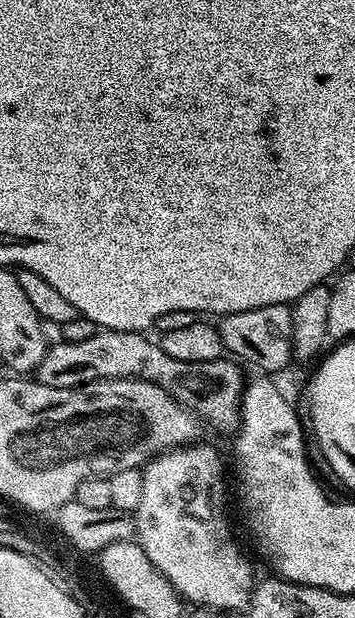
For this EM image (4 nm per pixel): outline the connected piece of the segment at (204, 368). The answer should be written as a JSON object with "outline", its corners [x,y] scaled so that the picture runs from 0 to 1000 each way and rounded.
{"outline":[[[293,532],[259,542],[259,549],[237,549],[237,555],[169,553],[132,563],[124,581],[113,581],[113,594],[101,599],[101,615],[115,623],[200,629],[217,623],[245,623],[307,610],[392,610],[400,617],[439,620],[456,626],[485,646],[515,660],[535,663],[572,689],[606,694],[614,701],[656,702],[676,686],[682,672],[682,617],[685,592],[659,581],[628,581],[597,587],[507,587],[507,581],[485,581],[485,574],[462,574],[454,557],[442,550],[420,552],[420,544],[400,539],[352,539],[324,532]]]}

